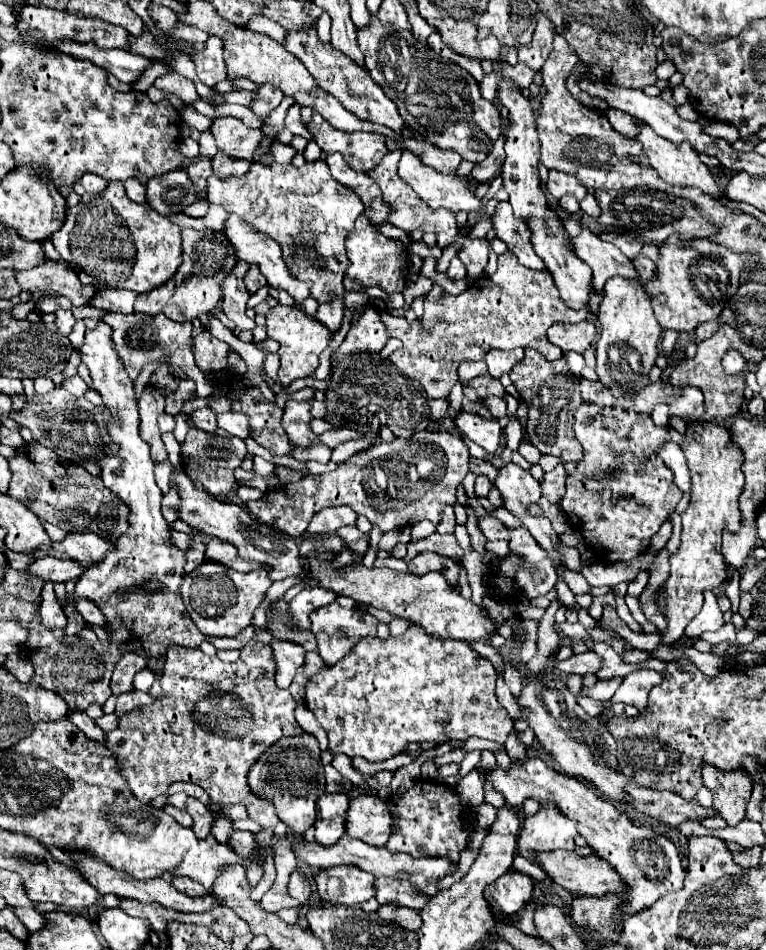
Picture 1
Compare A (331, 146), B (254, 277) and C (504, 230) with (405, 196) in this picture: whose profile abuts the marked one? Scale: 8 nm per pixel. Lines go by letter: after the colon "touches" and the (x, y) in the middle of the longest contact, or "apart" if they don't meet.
A: touches (377, 164)
B: apart
C: apart

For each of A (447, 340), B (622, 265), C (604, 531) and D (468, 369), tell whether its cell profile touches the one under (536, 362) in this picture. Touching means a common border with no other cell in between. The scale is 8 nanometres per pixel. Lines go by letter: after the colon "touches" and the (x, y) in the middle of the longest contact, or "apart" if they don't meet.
A: touches (542, 354)
B: apart
C: touches (575, 434)
D: apart

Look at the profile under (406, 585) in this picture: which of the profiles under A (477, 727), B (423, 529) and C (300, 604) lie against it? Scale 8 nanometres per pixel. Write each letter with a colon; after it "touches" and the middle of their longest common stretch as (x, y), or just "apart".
A: touches (439, 639)
B: apart
C: touches (329, 589)

